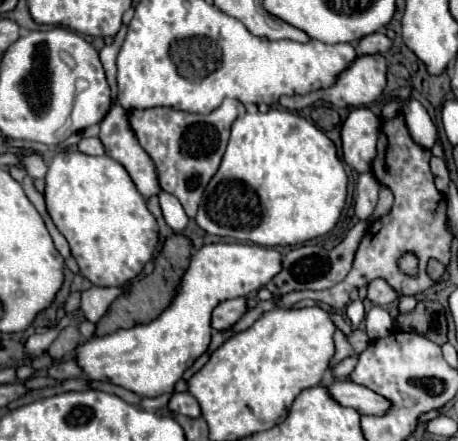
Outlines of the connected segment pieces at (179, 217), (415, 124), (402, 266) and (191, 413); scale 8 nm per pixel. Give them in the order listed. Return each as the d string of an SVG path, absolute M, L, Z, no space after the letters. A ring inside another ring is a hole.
M159 192L159 204L161 204L161 210L163 210L163 218L165 218L165 222L167 222L175 232L185 230L189 218L187 218L187 214L185 214L181 202L179 202L173 194Z
M411 98L407 104L405 104L405 124L409 128L409 134L411 138L423 146L423 148L433 148L435 144L439 144L439 134L437 134L437 128L435 124L431 122L427 110L415 100Z
M405 252L399 260L397 260L397 266L403 274L415 278L417 276L417 270L419 270L419 258L413 254L413 252Z
M187 392L173 394L167 408L171 412L177 412L177 414L183 414L183 416L189 416L189 418L199 418L201 416L201 410L199 410L197 400L191 394L187 394Z

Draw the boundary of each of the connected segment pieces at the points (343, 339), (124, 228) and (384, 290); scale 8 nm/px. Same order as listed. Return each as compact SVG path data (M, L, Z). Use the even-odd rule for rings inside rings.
M337 330L337 332L335 332L335 354L333 354L333 358L331 358L331 368L337 366L341 360L349 358L351 354L353 354L353 346L351 346L349 338L347 338L341 330Z
M59 152L45 176L45 202L57 230L67 238L81 276L95 286L121 286L137 276L157 248L157 222L127 170L109 158Z
M383 280L383 282L371 282L369 286L367 286L367 298L373 302L373 304L381 304L381 306L385 306L385 304L391 304L391 302L395 302L399 296L395 294L395 290Z

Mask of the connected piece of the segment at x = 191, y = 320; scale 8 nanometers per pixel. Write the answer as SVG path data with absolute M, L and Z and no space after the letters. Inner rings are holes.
M217 242L201 246L185 270L177 294L167 310L149 324L117 330L103 338L91 338L77 348L77 362L91 380L109 380L139 396L173 392L175 382L191 364L207 352L211 342L211 314L219 302L249 296L263 288L281 270L281 254L273 248L243 242Z

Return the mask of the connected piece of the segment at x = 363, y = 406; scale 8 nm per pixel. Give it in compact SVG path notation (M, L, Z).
M351 380L345 382L333 382L329 386L329 394L341 404L341 406L351 406L359 414L371 414L371 416L383 416L387 410L391 410L391 402L383 398L381 394L375 394L367 386L359 386Z

